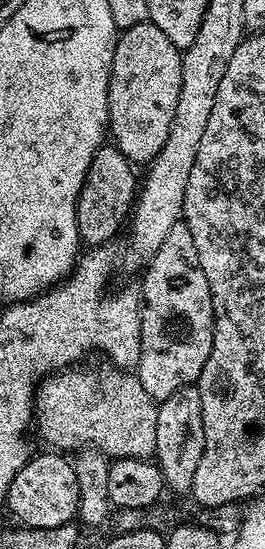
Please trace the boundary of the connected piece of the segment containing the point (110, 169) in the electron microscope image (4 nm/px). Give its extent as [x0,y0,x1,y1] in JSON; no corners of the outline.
[76,143,140,246]

